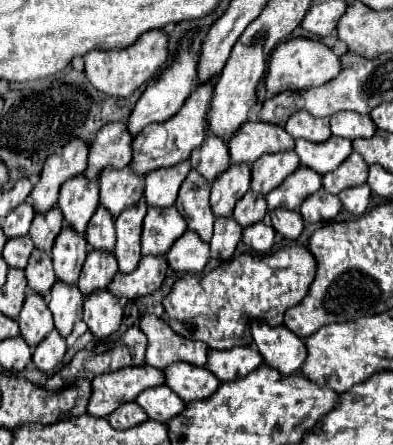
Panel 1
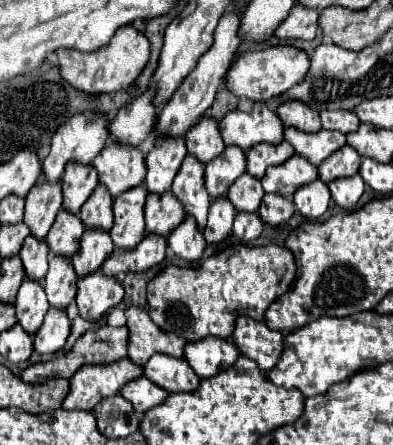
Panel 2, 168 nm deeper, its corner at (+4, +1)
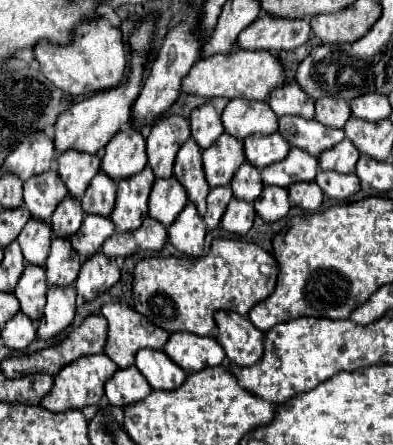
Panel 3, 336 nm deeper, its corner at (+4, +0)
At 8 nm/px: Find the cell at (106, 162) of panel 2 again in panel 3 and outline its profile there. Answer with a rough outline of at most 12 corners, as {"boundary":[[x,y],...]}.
{"boundary":[[125,124],[107,144],[101,168],[113,180],[147,164],[145,138]]}

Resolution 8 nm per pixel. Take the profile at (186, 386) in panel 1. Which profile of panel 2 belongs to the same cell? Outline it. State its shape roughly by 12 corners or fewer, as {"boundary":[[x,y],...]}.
{"boundary":[[153,355],[145,377],[169,393],[195,391],[201,377],[185,363]]}

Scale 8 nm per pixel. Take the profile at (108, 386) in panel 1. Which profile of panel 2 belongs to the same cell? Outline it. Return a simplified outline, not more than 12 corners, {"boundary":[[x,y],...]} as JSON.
{"boundary":[[127,357],[85,365],[71,377],[65,409],[91,411],[143,375]]}

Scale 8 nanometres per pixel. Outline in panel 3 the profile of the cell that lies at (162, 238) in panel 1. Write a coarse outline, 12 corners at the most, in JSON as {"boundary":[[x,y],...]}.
{"boundary":[[155,180],[149,216],[163,226],[187,204],[185,188],[175,180]]}

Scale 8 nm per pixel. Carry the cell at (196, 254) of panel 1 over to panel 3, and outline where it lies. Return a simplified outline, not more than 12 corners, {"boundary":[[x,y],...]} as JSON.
{"boundary":[[187,204],[169,242],[187,256],[203,254],[205,224]]}

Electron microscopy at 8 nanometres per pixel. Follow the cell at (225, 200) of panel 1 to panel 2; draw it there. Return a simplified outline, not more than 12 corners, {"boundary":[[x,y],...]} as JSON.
{"boundary":[[239,147],[207,163],[205,187],[211,199],[227,195],[247,169]]}

